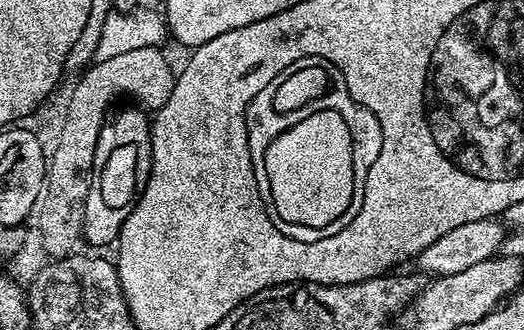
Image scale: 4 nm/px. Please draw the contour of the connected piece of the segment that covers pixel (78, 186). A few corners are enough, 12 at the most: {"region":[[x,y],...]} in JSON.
{"region":[[159,47],[92,62],[76,78],[49,151],[37,231],[75,243],[92,148],[111,98],[139,75],[152,104],[176,72]]}

